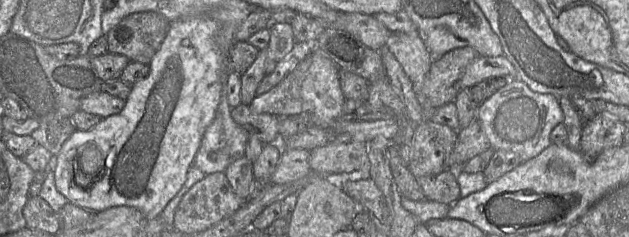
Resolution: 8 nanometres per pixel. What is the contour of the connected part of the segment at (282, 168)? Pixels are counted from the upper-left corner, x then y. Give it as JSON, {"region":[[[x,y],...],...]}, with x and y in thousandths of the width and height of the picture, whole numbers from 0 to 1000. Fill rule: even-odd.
{"region":[[[450,629],[448,654],[431,743],[431,776],[455,776],[488,743],[494,722],[493,637],[485,629]]]}

